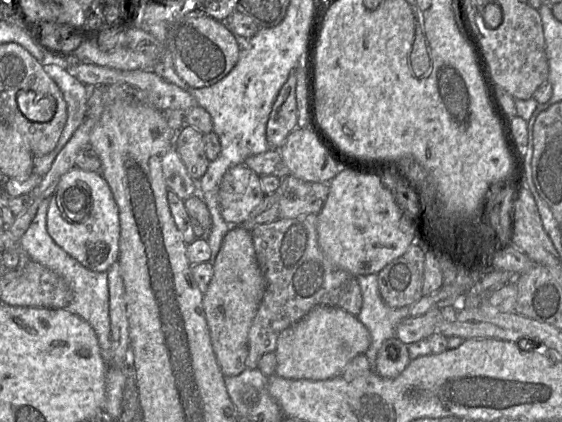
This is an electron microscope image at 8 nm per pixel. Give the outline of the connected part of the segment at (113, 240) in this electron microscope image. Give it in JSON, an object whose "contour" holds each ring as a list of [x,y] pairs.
{"contour":[[[73,167],[60,178],[50,197],[47,232],[85,268],[94,272],[109,270],[119,257],[120,220],[118,205],[101,173]]]}

